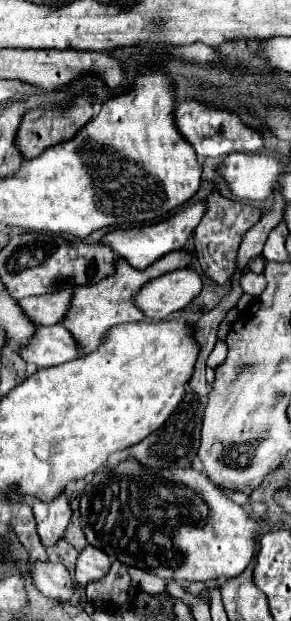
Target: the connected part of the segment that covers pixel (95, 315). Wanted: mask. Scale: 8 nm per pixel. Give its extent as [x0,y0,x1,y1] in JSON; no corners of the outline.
[62,252,190,354]

